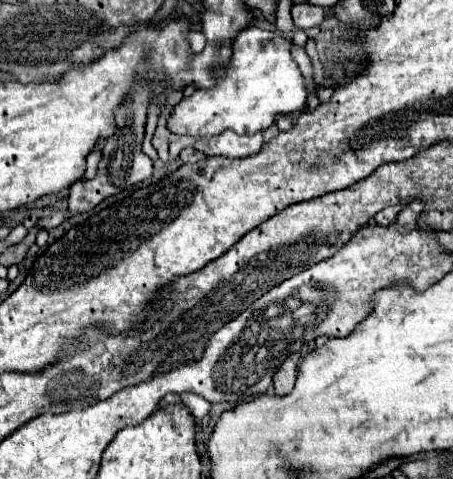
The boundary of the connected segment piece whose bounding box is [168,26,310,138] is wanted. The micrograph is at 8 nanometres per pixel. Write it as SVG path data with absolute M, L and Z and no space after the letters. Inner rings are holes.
M250 26L232 40L232 50L232 60L216 88L194 90L190 98L176 104L168 118L170 132L202 138L230 128L238 134L254 134L272 126L278 116L304 110L310 90L306 90L304 76L290 54L288 38L272 30Z

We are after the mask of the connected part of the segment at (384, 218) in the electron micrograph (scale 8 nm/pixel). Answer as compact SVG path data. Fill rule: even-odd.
M388 206L388 208L384 208L382 212L378 212L376 216L374 216L374 222L376 224L382 224L382 226L386 226L386 224L392 224L394 222L394 218L398 216L398 212L400 212L402 208L396 208L396 206Z

